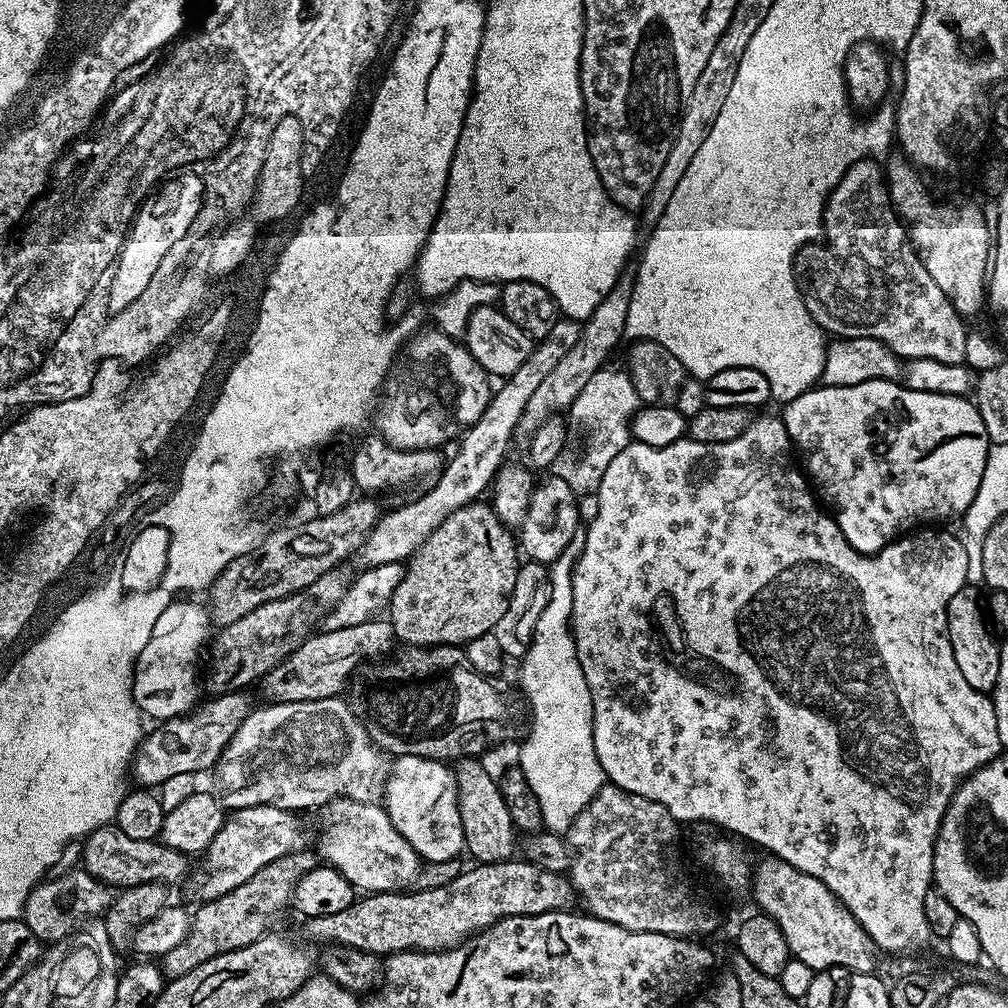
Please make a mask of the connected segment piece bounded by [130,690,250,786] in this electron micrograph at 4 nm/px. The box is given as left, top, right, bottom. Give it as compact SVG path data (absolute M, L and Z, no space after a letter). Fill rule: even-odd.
M247 691L225 692L217 695L208 705L205 703L186 716L174 720L165 720L156 729L149 731L143 737L142 743L136 750L136 755L130 764L130 772L136 776L137 785L160 786L168 778L177 774L200 774L215 769L221 754L228 743L234 738L238 726L248 717Z

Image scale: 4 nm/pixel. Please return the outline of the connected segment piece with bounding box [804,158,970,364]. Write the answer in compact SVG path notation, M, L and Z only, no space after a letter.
M872 158L854 162L836 189L828 195L828 205L824 208L822 221L822 238L830 238L826 246L834 252L836 258L830 258L830 264L840 262L840 268L820 270L824 274L824 282L820 280L820 286L814 286L812 298L810 294L804 294L806 306L825 333L833 337L861 336L881 340L890 351L905 361L930 358L947 364L963 364L966 358L966 338L970 335L969 329L964 329L965 317L956 313L946 294L942 294L938 282L930 278L926 266L922 266L916 257L916 249L908 239L907 227L892 206L885 169L876 164L879 163Z

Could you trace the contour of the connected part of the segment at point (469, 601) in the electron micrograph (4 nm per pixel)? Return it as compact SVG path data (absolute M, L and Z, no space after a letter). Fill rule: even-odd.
M473 502L454 510L454 514L450 514L445 518L442 526L438 526L438 530L434 530L434 534L430 534L430 538L426 538L426 542L422 542L422 546L418 546L416 552L407 561L404 576L398 582L391 600L388 601L386 616L387 619L392 621L392 629L396 635L396 640L400 642L405 640L403 643L413 648L433 648L439 644L466 646L474 638L493 631L498 626L498 622L502 622L502 618L506 614L506 606L510 606L510 594L514 594L514 578L518 578L521 563L521 557L518 555L517 537L500 521L491 503Z

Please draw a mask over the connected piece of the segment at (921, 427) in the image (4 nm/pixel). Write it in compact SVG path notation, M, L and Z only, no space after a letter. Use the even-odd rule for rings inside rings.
M867 380L854 386L833 388L817 386L808 392L803 392L789 404L783 405L782 419L795 451L802 457L807 479L814 485L815 491L819 493L822 500L824 495L823 503L834 513L836 525L842 530L850 546L854 546L854 550L858 550L864 556L874 556L877 552L881 552L887 544L893 543L909 530L915 529L917 527L915 524L919 520L948 520L951 516L963 517L970 502L974 502L974 494L978 494L978 482L982 482L982 470L986 470L986 454L990 443L986 434L986 422L982 422L982 414L976 409L975 403L963 396L910 390L903 383L894 380Z

